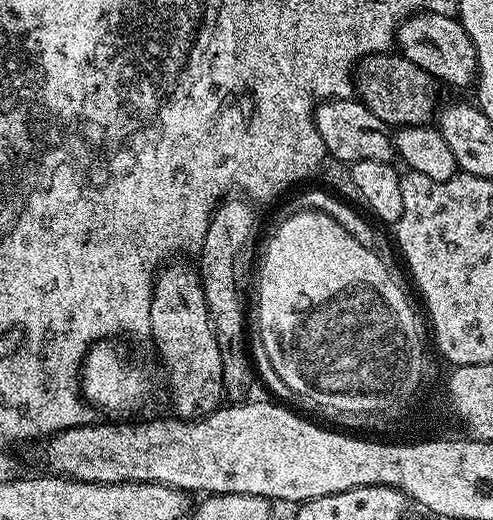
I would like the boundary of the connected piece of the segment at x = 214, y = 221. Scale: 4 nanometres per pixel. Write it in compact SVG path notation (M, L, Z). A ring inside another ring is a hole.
M225 198L216 205L206 230L206 238L198 253L198 271L200 284L206 294L206 306L210 310L212 325L218 338L218 350L222 350L222 378L224 390L229 397L240 398L254 382L253 360L246 343L246 302L240 297L240 288L236 285L236 255L248 244L252 236L252 227L256 224L256 212L253 205L244 198Z

